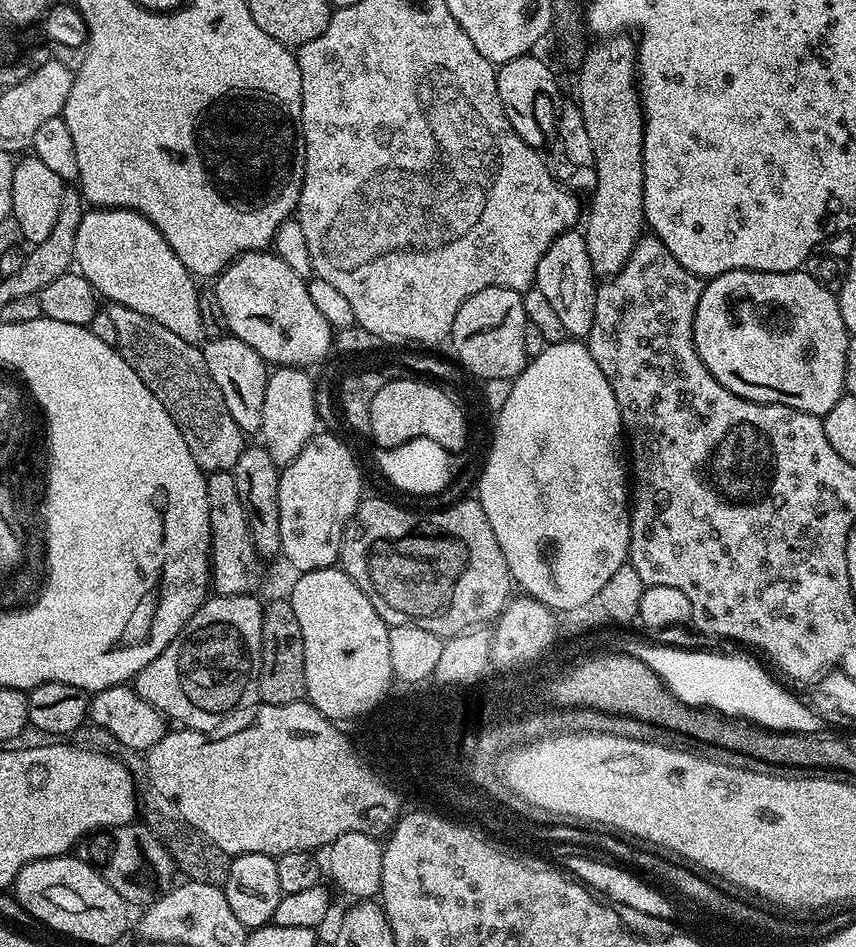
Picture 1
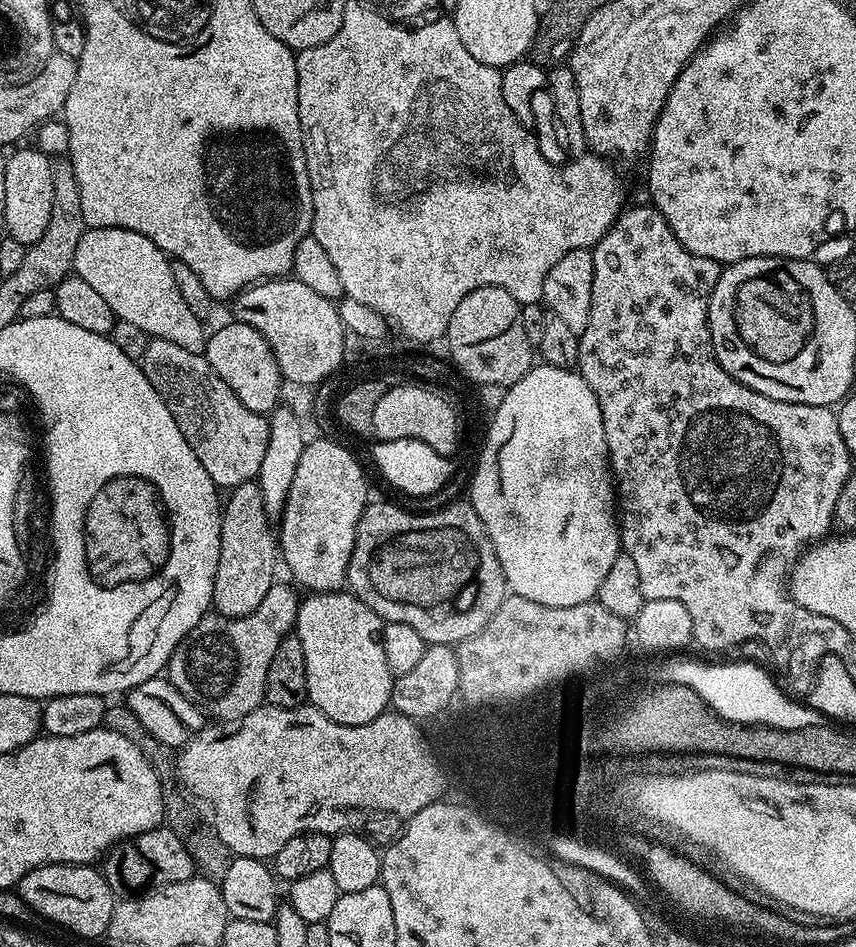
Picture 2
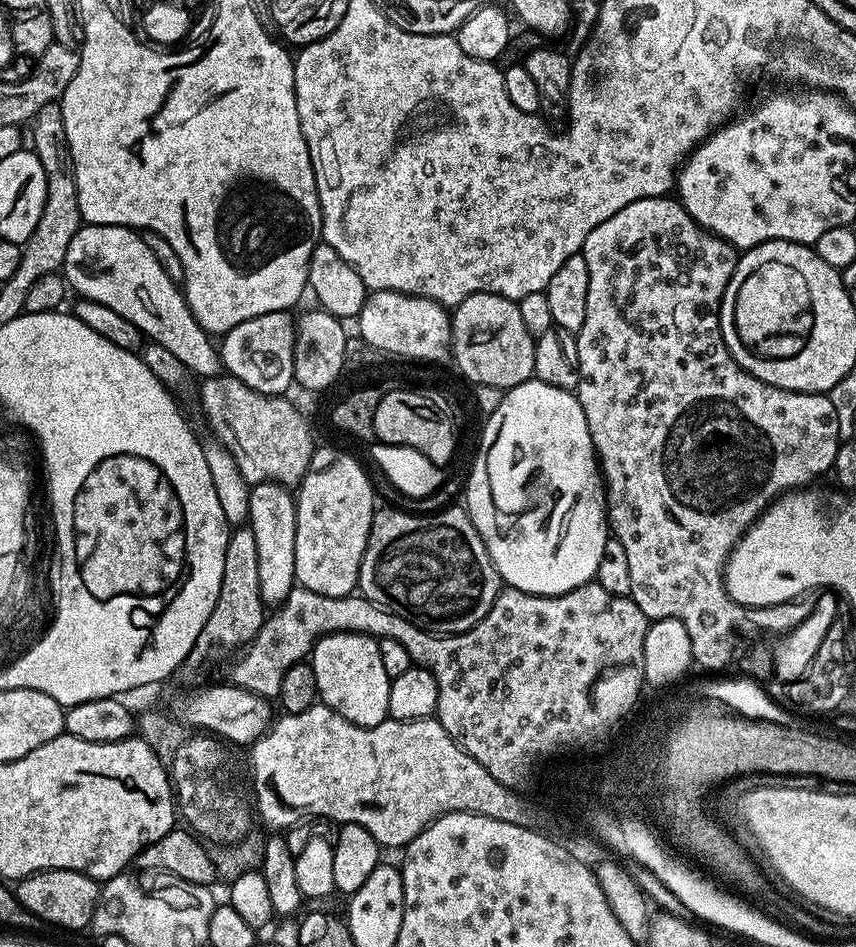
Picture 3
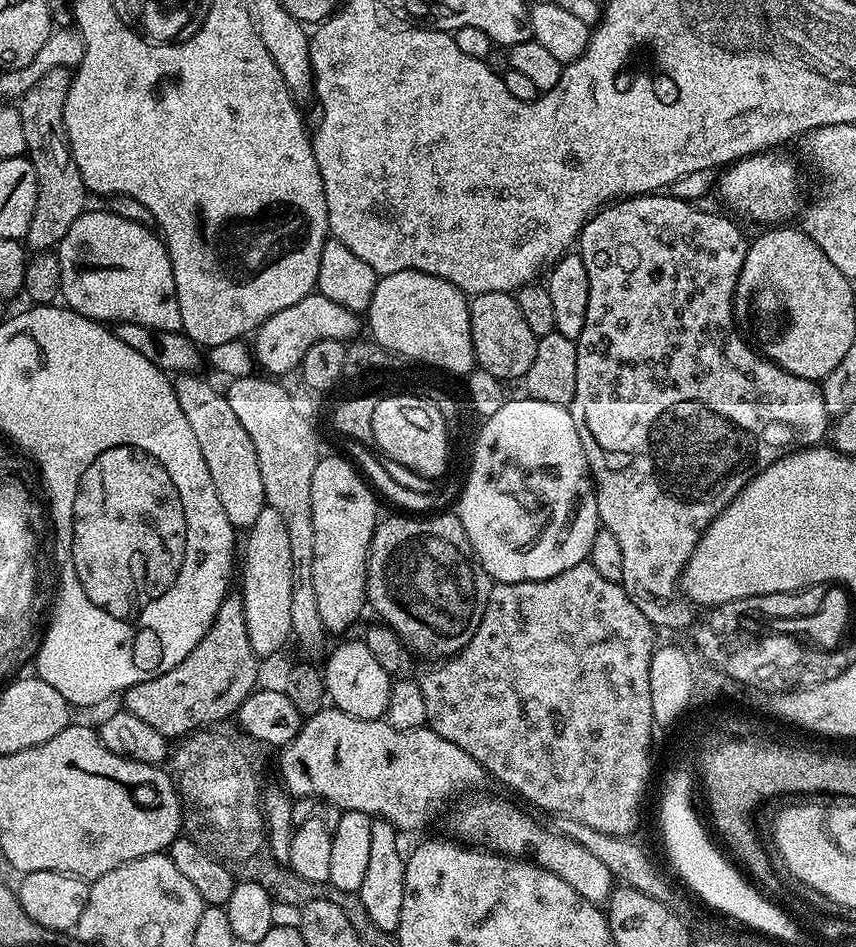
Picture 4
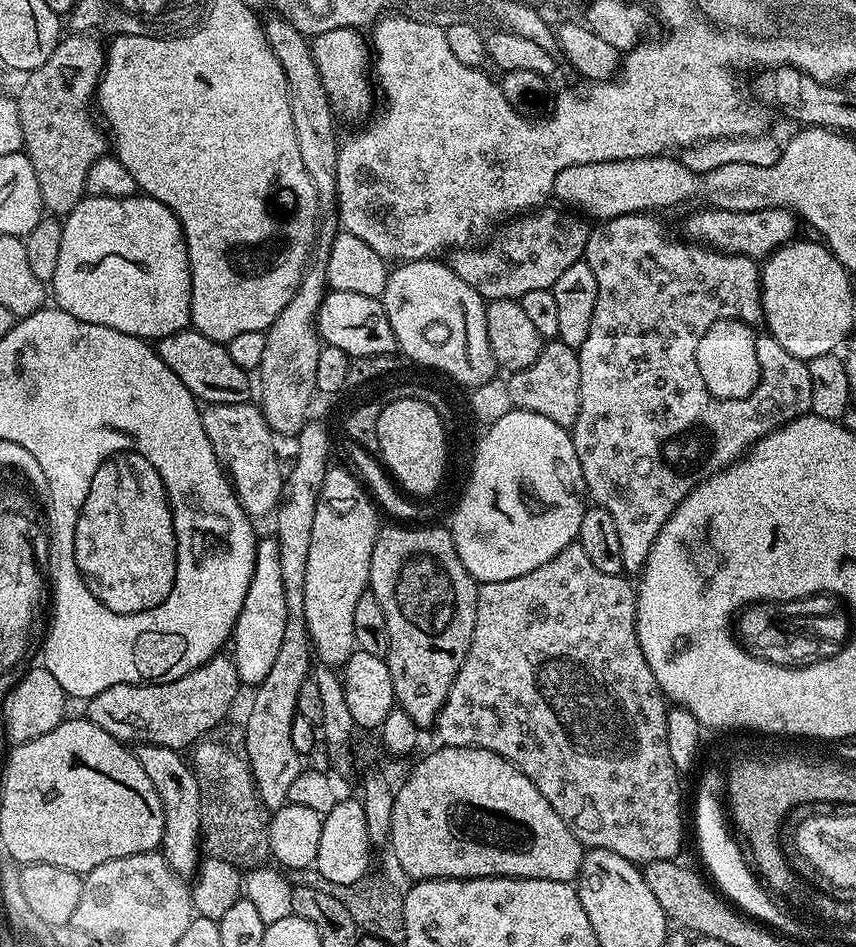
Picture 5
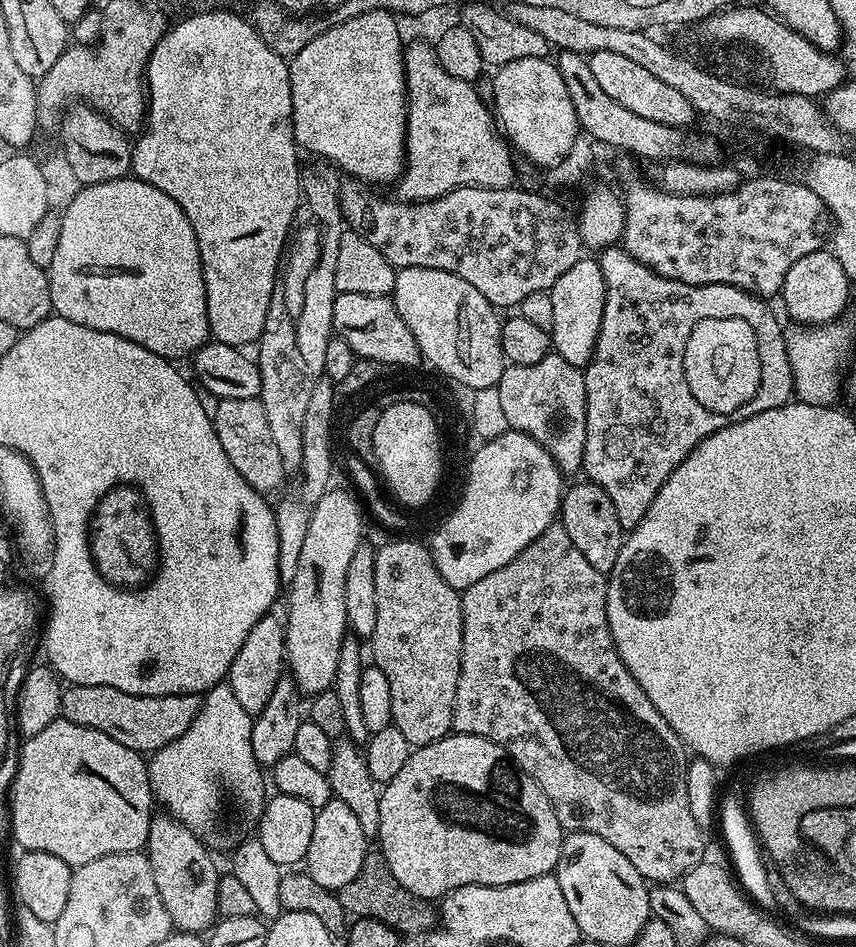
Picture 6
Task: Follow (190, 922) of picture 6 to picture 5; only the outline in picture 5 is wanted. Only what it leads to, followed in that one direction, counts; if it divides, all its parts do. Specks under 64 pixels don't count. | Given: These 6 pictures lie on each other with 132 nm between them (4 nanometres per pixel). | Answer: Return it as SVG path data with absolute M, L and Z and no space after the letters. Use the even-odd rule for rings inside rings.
M141 744L135 749L138 762L146 774L150 774L150 782L158 790L164 803L164 829L159 851L166 858L173 872L181 878L192 878L202 859L200 842L200 791L196 776L192 773L189 761L184 760L179 751L157 744Z

